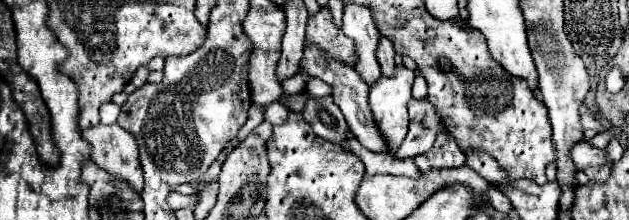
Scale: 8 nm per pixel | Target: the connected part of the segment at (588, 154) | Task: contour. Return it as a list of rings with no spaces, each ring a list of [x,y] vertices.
[[[587,141],[574,145],[571,156],[578,170],[582,170],[585,165],[607,165],[607,151],[597,149]]]

